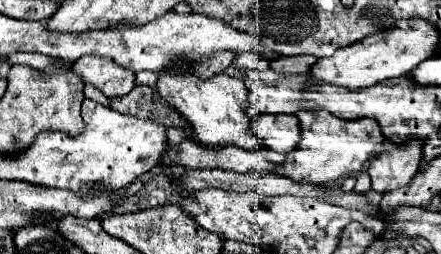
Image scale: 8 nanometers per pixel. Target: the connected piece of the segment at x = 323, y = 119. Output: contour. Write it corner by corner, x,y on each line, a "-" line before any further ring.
302,110
296,114
302,124
302,140
298,142
296,150
286,156
284,166
278,166
276,172
288,176
298,182
312,182
312,184
328,184
336,178
348,178
358,174
360,168
372,160
370,148
370,132
364,130
362,120
342,120
336,116
320,114
316,118
314,110

